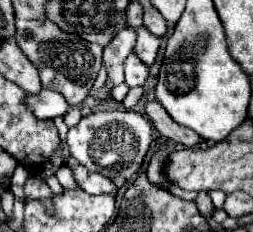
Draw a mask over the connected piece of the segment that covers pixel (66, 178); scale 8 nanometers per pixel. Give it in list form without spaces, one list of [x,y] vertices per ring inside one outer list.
[[[61,166],[55,176],[57,176],[57,180],[59,180],[59,184],[63,188],[67,188],[67,190],[77,190],[79,188],[77,182],[75,182],[75,178],[73,178],[73,172],[69,170],[69,166]]]

